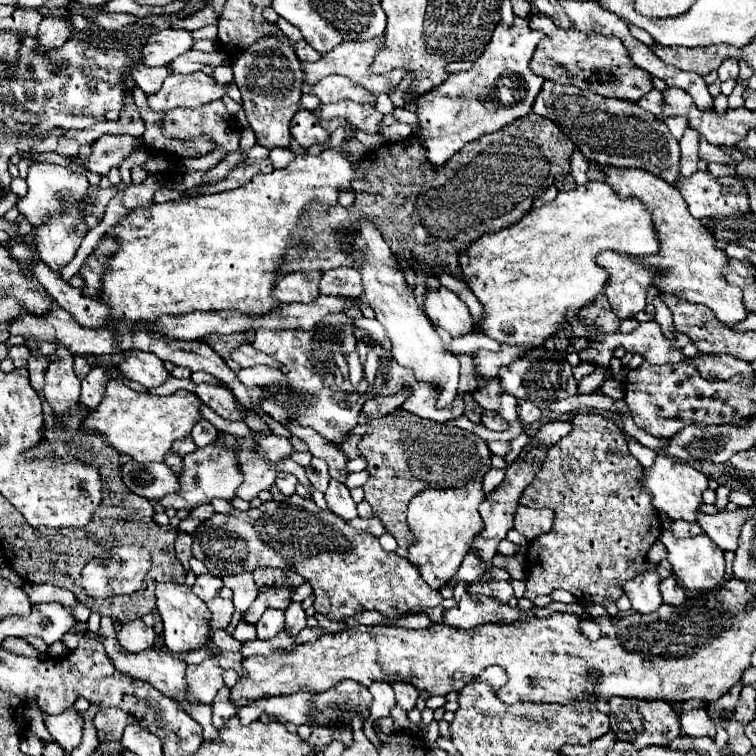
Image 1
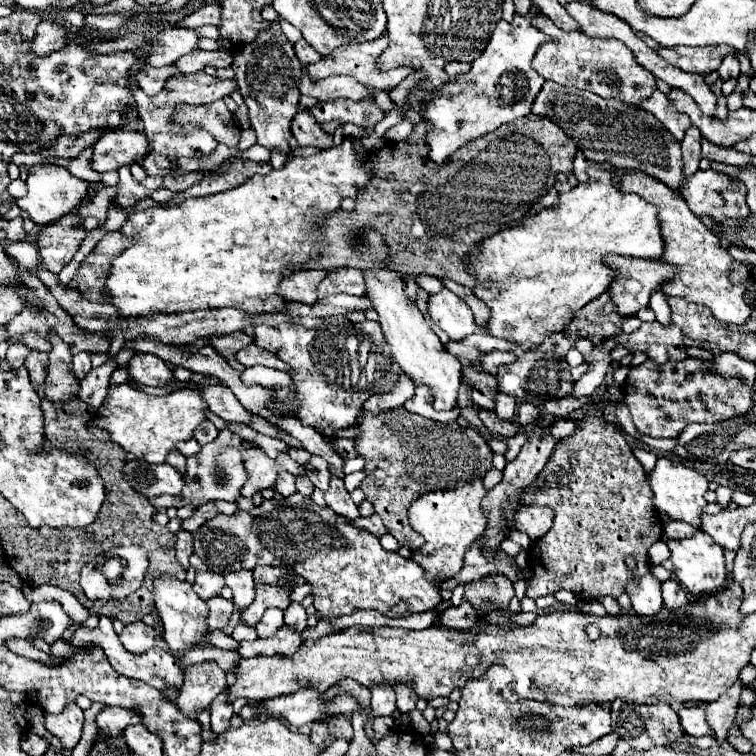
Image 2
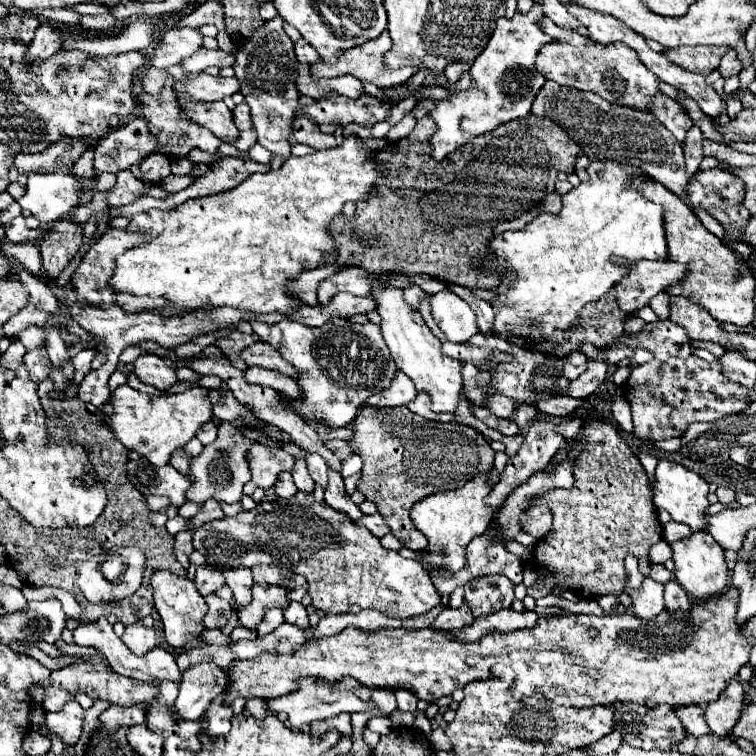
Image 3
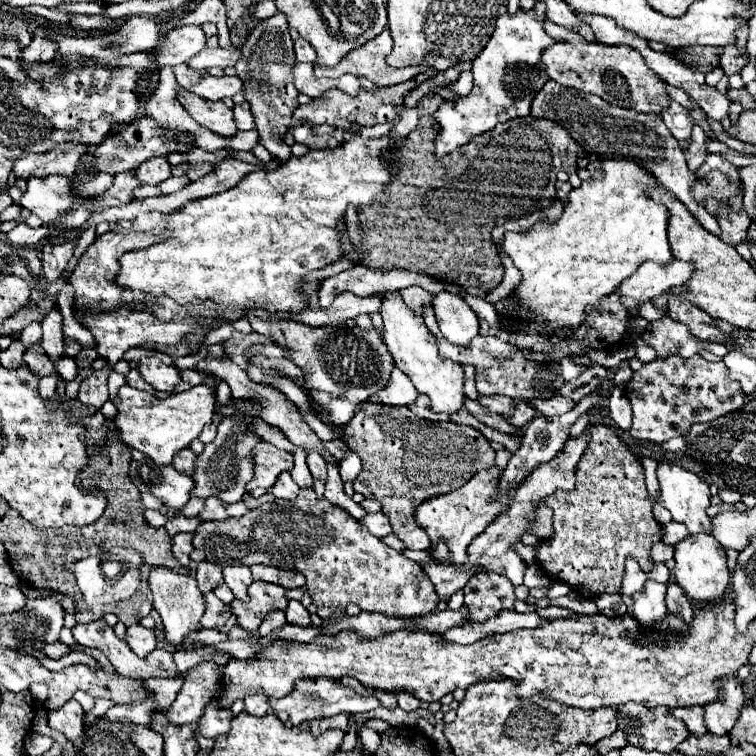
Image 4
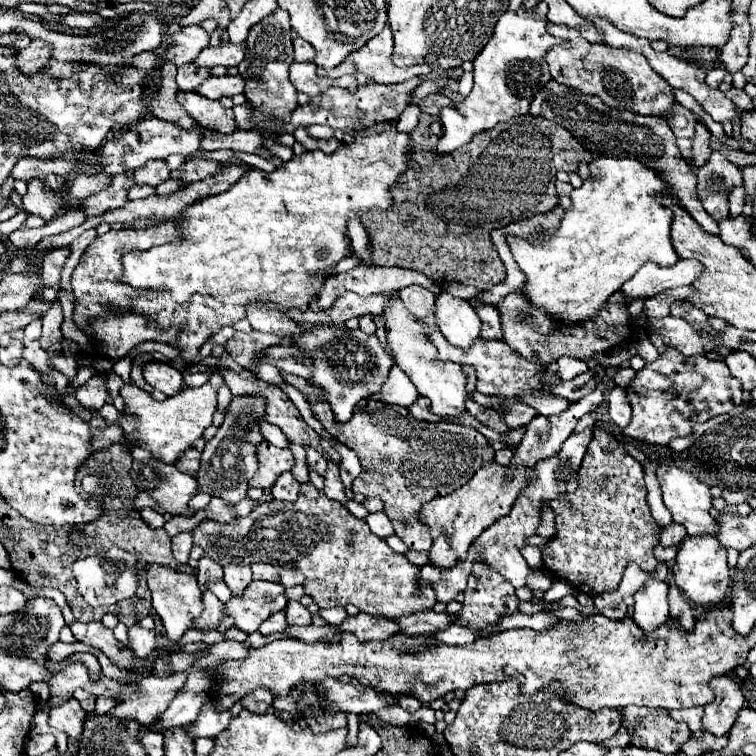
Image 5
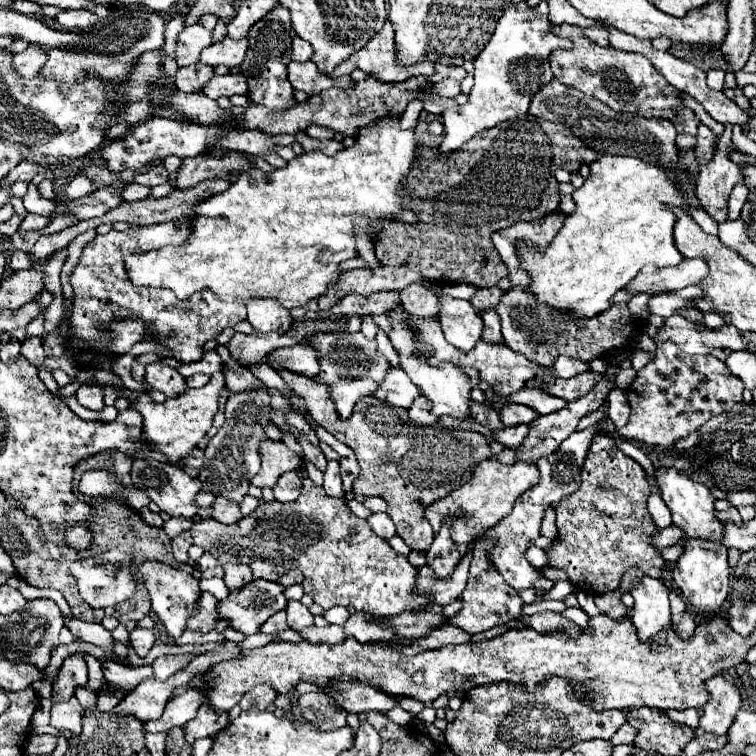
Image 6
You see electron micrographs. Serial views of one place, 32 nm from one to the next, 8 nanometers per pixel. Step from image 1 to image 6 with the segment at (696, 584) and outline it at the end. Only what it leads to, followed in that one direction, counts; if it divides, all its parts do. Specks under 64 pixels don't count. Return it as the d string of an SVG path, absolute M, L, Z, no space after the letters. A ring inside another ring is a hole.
M686 540L684 554L678 558L674 566L674 584L686 598L690 606L694 606L698 612L704 612L706 616L716 614L722 604L726 602L728 590L730 590L730 566L726 560L726 546L712 544L708 540Z

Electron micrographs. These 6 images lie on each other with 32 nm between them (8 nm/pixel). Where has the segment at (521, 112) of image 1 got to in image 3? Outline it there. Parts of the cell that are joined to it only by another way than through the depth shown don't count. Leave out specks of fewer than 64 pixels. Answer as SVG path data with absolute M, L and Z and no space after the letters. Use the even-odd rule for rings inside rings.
M534 4L528 14L516 12L512 18L502 16L496 22L496 30L488 40L488 46L472 64L470 90L464 94L450 92L450 96L438 100L436 108L430 112L430 116L436 122L436 134L430 138L434 146L432 150L434 160L442 160L444 156L468 144L476 136L494 130L498 124L530 114L530 106L538 90L546 82L546 78L536 70L534 62L538 58L540 48L552 42L552 38L544 34L544 30L540 28L542 18L544 18L542 6Z

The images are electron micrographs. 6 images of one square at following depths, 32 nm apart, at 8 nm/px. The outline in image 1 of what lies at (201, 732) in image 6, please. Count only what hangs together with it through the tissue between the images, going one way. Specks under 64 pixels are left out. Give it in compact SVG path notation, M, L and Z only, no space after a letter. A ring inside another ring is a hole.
M224 686L212 702L212 724L216 726L216 730L222 730L226 722L236 714L234 702L228 696L230 696L230 690Z

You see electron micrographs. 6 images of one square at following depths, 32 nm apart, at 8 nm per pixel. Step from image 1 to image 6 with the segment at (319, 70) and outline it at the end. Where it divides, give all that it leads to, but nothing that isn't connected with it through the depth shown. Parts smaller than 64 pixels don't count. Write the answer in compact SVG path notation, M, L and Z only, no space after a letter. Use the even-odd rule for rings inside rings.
M390 20L384 22L384 28L364 48L360 48L350 58L346 58L340 66L336 66L332 78L338 78L342 74L352 74L354 68L372 74L384 82L404 82L412 76L420 76L420 74L432 76L436 72L432 62L418 62L412 66L400 66L396 62L394 26Z

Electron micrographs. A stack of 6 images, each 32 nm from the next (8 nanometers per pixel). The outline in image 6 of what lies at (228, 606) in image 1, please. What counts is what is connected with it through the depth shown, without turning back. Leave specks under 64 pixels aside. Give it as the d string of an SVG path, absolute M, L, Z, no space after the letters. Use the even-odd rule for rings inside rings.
M202 592L200 600L196 602L196 614L188 618L188 630L198 630L198 632L210 632L216 624L216 606L218 600L210 592Z

